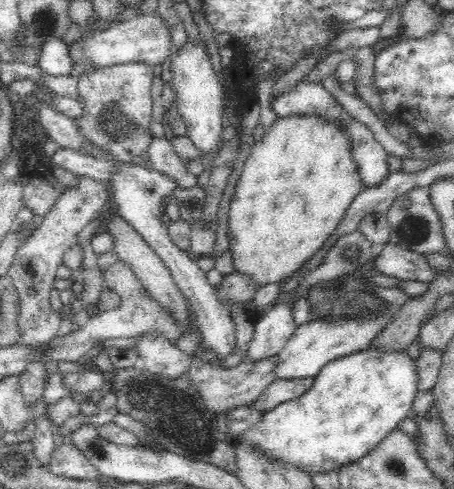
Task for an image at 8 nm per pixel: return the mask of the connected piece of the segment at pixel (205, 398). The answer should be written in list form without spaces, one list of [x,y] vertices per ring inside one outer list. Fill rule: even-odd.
[[[276,355],[264,360],[243,360],[237,366],[231,368],[216,367],[210,363],[200,361],[199,356],[191,357],[191,365],[188,372],[190,382],[196,390],[200,391],[200,399],[204,406],[215,413],[225,413],[237,406],[253,403],[266,387],[276,378]]]

